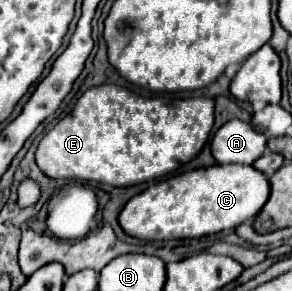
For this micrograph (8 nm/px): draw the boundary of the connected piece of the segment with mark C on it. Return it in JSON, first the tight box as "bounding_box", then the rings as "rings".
{"bounding_box":[118,164,268,240],"rings":[[[214,164],[176,174],[148,186],[144,192],[126,202],[118,216],[118,222],[126,234],[142,240],[198,238],[254,220],[254,216],[266,204],[268,196],[268,178],[254,166]]]}

